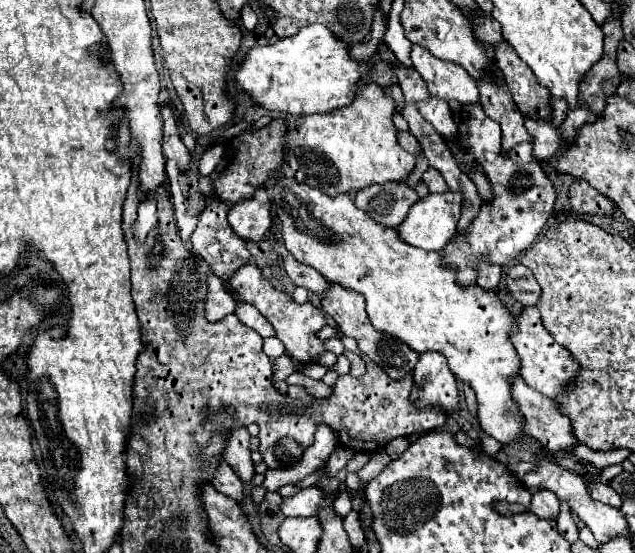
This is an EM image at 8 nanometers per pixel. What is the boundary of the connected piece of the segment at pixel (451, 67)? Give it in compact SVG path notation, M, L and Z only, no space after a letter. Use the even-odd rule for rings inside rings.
M413 45L411 49L413 69L423 77L433 97L445 101L459 101L463 105L479 103L479 89L475 79L459 65L433 57L425 47Z

